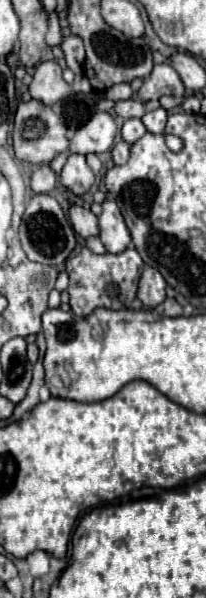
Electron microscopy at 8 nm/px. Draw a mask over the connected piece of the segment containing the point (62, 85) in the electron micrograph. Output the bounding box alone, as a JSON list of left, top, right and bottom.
[29,61,92,105]

